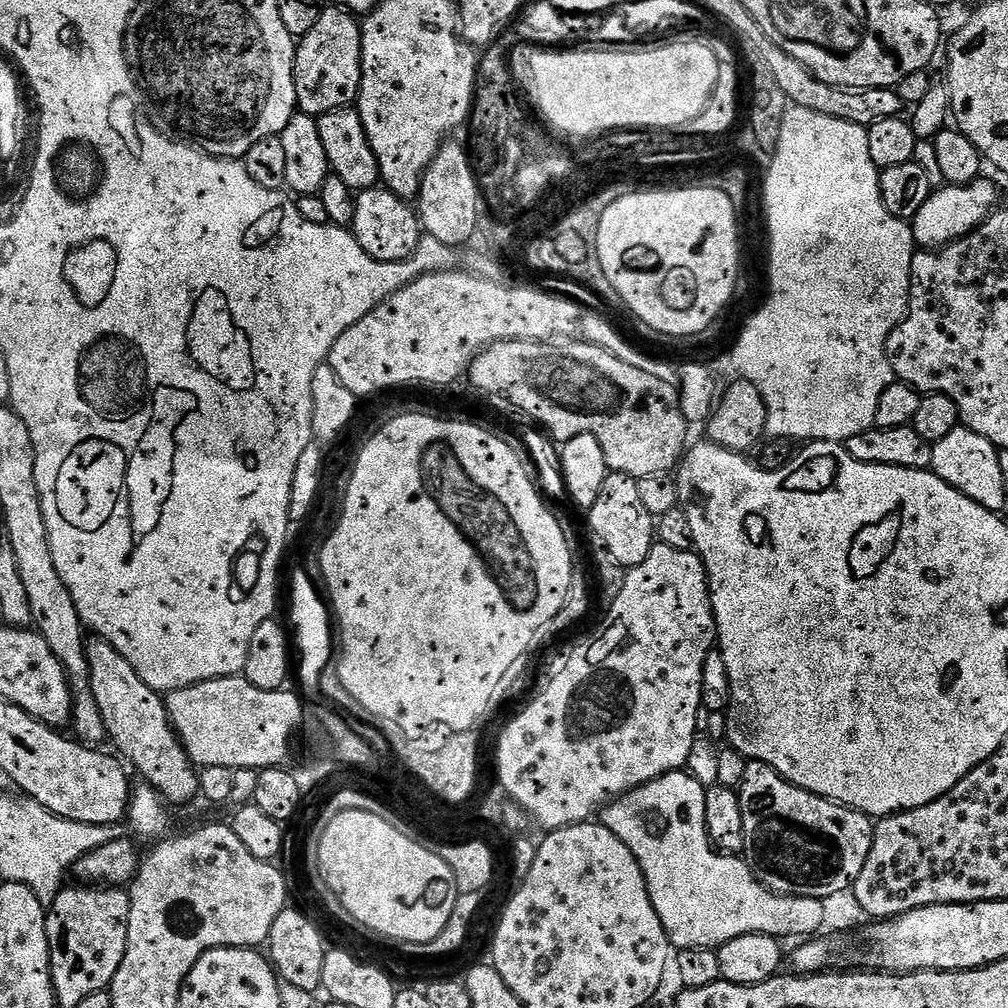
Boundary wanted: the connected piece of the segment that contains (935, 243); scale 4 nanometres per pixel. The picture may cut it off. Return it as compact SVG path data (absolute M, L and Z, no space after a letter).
M981 178L969 184L949 184L933 191L931 198L918 210L918 214L910 221L912 233L917 245L924 250L945 248L963 236L969 236L984 219L998 207L996 188L987 178Z

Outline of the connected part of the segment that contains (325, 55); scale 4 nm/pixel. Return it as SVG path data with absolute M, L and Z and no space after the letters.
M335 6L325 7L310 34L299 37L294 58L296 107L319 118L330 110L357 103L362 82L362 24L353 13Z

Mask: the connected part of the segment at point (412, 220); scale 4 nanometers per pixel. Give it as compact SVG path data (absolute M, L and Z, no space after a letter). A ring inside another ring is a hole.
M383 186L357 192L354 199L356 209L352 212L350 231L370 258L378 262L398 262L414 254L422 235L422 225L417 209L409 201Z

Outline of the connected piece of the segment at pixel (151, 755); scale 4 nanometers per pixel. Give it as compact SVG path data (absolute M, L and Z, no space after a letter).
M92 638L87 645L90 686L94 702L98 702L98 710L102 710L104 731L110 744L112 740L117 748L115 751L133 769L136 767L140 771L139 779L155 788L169 805L197 799L200 796L200 774L172 726L165 697L146 686L146 682L138 678L134 666L130 666L130 662L126 662L126 658L122 658L122 654L110 646L110 642Z

